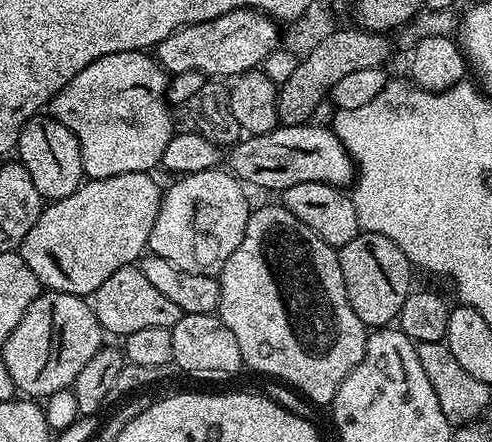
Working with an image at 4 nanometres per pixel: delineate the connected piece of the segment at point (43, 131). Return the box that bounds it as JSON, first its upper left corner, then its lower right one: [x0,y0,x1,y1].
[17,114,85,202]

